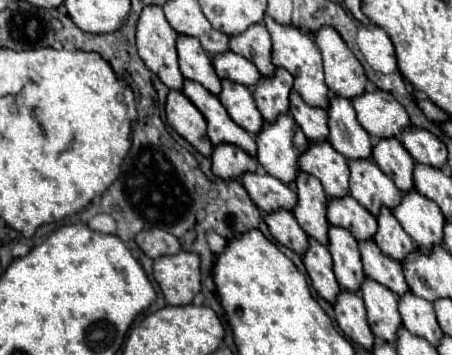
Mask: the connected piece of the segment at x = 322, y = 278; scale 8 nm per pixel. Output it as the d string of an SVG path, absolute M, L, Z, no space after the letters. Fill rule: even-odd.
M309 238L309 248L303 252L301 260L303 260L305 270L311 276L313 288L319 292L319 296L323 296L327 302L335 304L335 298L341 288L333 274L333 260L331 260L327 246L317 242L315 238Z

